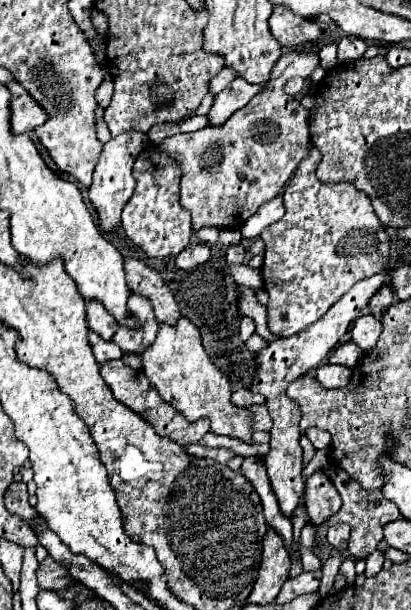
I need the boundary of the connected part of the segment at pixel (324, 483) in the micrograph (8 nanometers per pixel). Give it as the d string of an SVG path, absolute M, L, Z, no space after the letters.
M315 470L305 480L305 510L313 524L323 524L341 508L341 496L323 470Z

